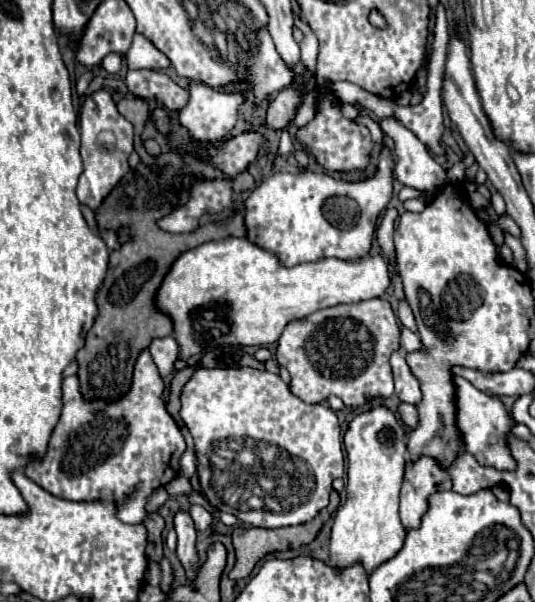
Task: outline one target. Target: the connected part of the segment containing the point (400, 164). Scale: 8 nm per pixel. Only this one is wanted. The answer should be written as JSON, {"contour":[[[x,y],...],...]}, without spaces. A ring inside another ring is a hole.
{"contour":[[[393,116],[379,120],[383,132],[395,142],[395,176],[403,186],[433,192],[447,182],[447,170],[439,166],[427,152],[425,144],[407,128],[401,128]]]}

